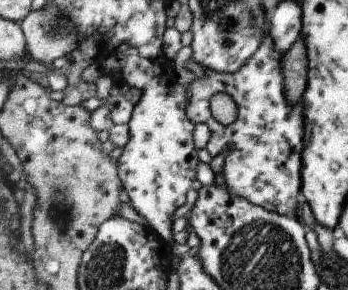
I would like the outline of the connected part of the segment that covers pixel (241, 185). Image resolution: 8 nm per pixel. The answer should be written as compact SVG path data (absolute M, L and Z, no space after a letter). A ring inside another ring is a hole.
M268 33L255 56L239 72L223 74L207 68L203 69L204 72L198 71L198 77L191 85L187 112L188 117L195 124L205 123L208 125L211 135L206 149L212 157L220 155L226 149L230 150L225 157L224 175L226 177L225 183L234 195L245 197L252 203L279 214L295 215L298 199L300 199L300 193L303 189L302 151L304 151L306 137L306 131L304 131L306 117L302 115L304 107L302 103L293 106L288 101L286 81L282 70L282 57L284 56L275 48L275 40ZM221 91L232 95L240 107L240 117L232 125L218 123L212 115L212 109L210 109L212 97Z

